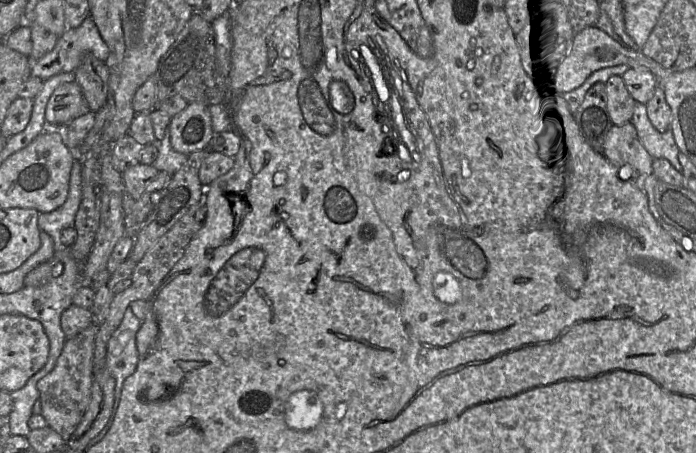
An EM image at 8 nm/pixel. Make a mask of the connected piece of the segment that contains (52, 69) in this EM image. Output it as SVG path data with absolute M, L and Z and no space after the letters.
M90 16L79 27L68 28L50 52L32 63L30 74L45 81L62 72L74 72L88 53L102 62L110 53Z

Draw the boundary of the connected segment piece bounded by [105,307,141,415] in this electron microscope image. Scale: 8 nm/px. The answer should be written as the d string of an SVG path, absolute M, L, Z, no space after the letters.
M128 307L107 343L105 367L116 381L113 415L119 404L123 383L134 373L138 364L136 335L140 325L141 322Z

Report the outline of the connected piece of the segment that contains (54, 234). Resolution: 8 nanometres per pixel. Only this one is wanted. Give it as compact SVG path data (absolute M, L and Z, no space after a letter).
M80 147L71 148L70 153L73 157L73 164L70 172L69 189L65 203L52 212L39 213L38 216L38 227L40 231L46 232L52 238L54 252L66 248L60 241L60 233L64 228L73 226L81 200Z

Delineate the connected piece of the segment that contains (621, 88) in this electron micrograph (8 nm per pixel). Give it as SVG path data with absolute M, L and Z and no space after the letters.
M614 75L605 83L607 110L612 123L623 126L631 122L636 101L628 92L623 79Z

